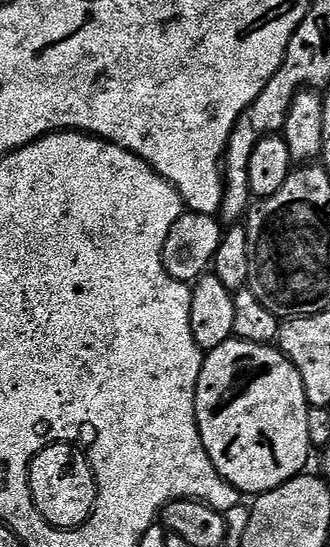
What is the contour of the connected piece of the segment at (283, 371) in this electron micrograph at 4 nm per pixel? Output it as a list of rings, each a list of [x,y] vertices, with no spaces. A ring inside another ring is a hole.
[[[233,338],[222,342],[222,346],[218,346],[215,350],[205,355],[204,365],[200,371],[198,386],[196,387],[196,417],[200,423],[202,446],[206,446],[206,454],[210,454],[210,462],[214,462],[218,474],[222,474],[222,478],[226,478],[226,482],[230,482],[230,486],[234,486],[241,494],[269,492],[278,486],[282,486],[287,480],[292,480],[301,475],[307,469],[304,467],[308,464],[308,452],[311,453],[313,451],[313,446],[310,442],[310,426],[306,426],[306,414],[309,407],[310,405],[302,386],[302,374],[298,374],[298,370],[286,359],[279,347],[255,344],[254,342]]]

